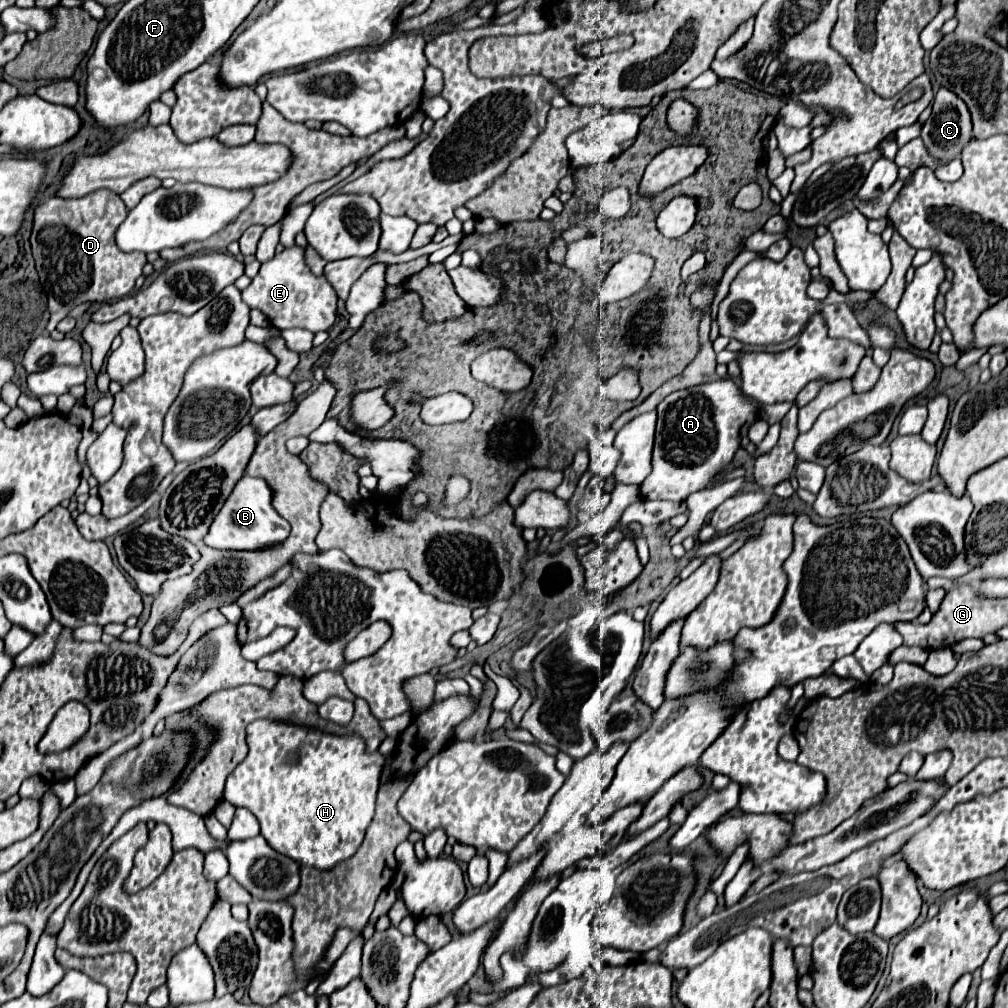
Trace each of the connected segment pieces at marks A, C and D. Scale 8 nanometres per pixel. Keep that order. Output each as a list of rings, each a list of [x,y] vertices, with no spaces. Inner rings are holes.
[[[732,380],[704,382],[666,396],[658,404],[652,472],[642,482],[642,498],[682,502],[692,492],[708,488],[740,448],[742,426],[754,420],[758,420],[758,404],[748,400]]]
[[[940,88],[932,102],[932,116],[922,126],[922,140],[932,158],[954,160],[972,138],[966,104],[948,88]]]
[[[98,190],[72,200],[54,196],[34,208],[30,246],[36,260],[36,272],[46,288],[48,308],[52,310],[46,324],[48,334],[74,306],[116,300],[134,288],[134,282],[146,264],[146,254],[122,252],[116,246],[114,234],[126,214],[120,196],[110,190]]]

